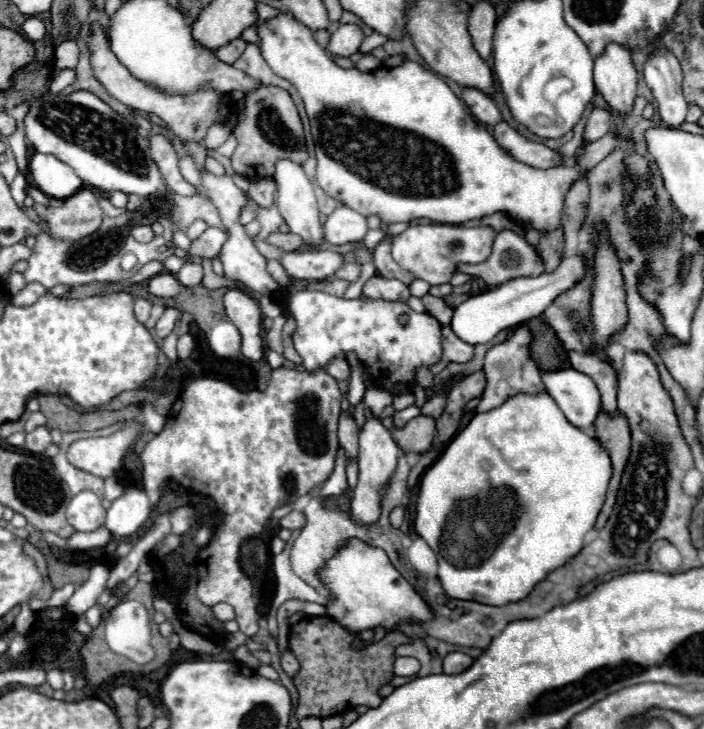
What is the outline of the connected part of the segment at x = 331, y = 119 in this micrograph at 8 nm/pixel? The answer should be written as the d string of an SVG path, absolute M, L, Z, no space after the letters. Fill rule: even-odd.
M280 11L276 17L264 19L264 21L258 21L258 23L260 23L260 43L258 45L260 45L262 57L266 59L266 63L270 65L270 69L276 75L280 75L282 79L288 79L298 89L298 93L300 93L300 97L304 101L304 107L306 107L306 113L308 113L308 119L310 119L310 125L312 125L312 137L314 137L314 143L316 143L316 159L318 159L316 181L318 181L318 185L330 197L342 201L344 205L348 205L354 211L360 211L364 217L378 215L382 219L382 223L394 223L394 221L406 221L408 223L412 219L430 219L434 223L454 223L454 225L460 225L460 223L482 219L486 215L502 211L502 213L510 215L514 221L530 225L530 227L534 227L540 233L552 233L552 231L560 229L562 223L564 223L564 199L566 199L566 193L570 191L570 187L578 179L582 179L584 173L588 173L592 167L596 167L608 153L612 153L616 143L618 143L618 137L614 133L608 133L606 137L602 137L602 139L598 139L594 143L588 143L584 147L582 155L578 159L570 161L572 165L558 165L558 167L550 167L550 169L536 169L536 167L524 165L524 163L508 157L508 153L504 149L500 149L496 139L482 125L478 127L478 123L470 115L468 107L462 105L462 101L452 93L452 89L438 75L434 75L432 71L424 69L422 65L418 65L414 61L404 61L400 67L394 67L394 69L380 67L380 69L370 71L370 73L360 73L358 69L348 69L346 71L346 69L338 67L330 59L330 55L316 43L316 39L312 37L312 31L308 27L304 27L300 21L296 21L294 15L288 15L288 11Z

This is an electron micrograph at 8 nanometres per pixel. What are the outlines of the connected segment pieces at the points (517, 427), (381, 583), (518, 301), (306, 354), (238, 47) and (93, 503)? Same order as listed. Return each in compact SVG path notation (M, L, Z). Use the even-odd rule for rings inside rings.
M520 393L520 395L510 397L504 405L500 405L492 411L476 413L472 417L472 421L450 441L450 445L444 449L440 459L424 473L424 477L420 481L418 501L416 501L414 529L432 547L432 551L436 551L438 579L448 597L476 601L476 603L484 603L484 605L506 605L512 601L522 601L532 591L532 587L538 581L542 581L550 571L554 571L556 567L564 565L566 561L570 561L574 555L580 553L584 535L594 527L596 517L602 509L610 475L612 475L612 465L610 465L608 453L600 447L600 443L594 437L590 437L588 433L584 433L578 427L574 427L572 423L568 423L548 393L540 393L540 395ZM514 483L528 483L528 491L524 493L524 485L520 485L522 489L516 491Z
M350 539L346 547L332 557L322 569L322 579L332 593L332 601L326 607L328 615L350 631L386 627L394 629L398 621L426 621L432 619L430 607L414 591L414 587L394 569L382 549L370 547L358 539Z
M578 255L564 257L562 263L554 273L542 273L538 277L516 277L510 279L508 283L502 283L498 287L480 291L478 295L470 295L464 303L460 303L454 309L452 317L452 331L466 343L478 345L478 343L488 343L492 341L500 331L520 327L526 321L540 317L542 311L566 289L570 289L580 277L584 275L584 263Z
M298 289L290 291L290 315L296 319L294 347L304 361L306 371L320 371L332 359L356 353L368 369L372 385L394 395L416 389L416 373L420 367L432 367L442 359L442 327L428 313L416 313L406 303L384 299L344 299L324 291ZM400 315L408 315L408 323L400 323Z
M234 39L234 41L230 41L228 45L220 47L220 49L216 51L216 57L218 57L222 63L232 65L232 63L242 55L244 49L246 49L246 43L244 43L242 39Z
M92 491L78 493L70 501L66 511L68 523L76 531L96 531L98 527L104 525L104 515L106 515L106 509L102 505L102 499Z

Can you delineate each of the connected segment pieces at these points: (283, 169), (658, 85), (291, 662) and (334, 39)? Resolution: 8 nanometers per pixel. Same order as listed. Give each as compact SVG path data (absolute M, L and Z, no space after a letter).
M278 161L276 163L274 181L278 185L276 207L280 209L280 215L284 217L286 225L290 227L290 233L302 237L304 245L308 245L308 249L322 247L322 243L324 243L324 229L322 229L320 219L318 219L316 195L314 195L314 187L312 187L310 179L304 175L302 167L296 165L296 163L292 163L292 161Z
M656 51L644 65L644 81L658 101L658 113L666 127L678 129L688 111L682 97L682 69L678 59L668 51Z
M284 651L284 653L282 653L282 671L284 671L290 679L294 679L296 673L300 671L300 665L298 665L296 657L294 657L290 651Z
M338 25L332 35L326 51L334 57L350 57L358 51L364 35L358 25Z

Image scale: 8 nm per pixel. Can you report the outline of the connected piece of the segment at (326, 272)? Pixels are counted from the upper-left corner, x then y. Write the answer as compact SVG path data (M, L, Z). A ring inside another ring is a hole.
M320 249L320 251L292 251L286 253L280 263L288 271L292 279L304 279L304 281L322 281L326 277L332 277L344 263L344 253L332 251L332 249Z

